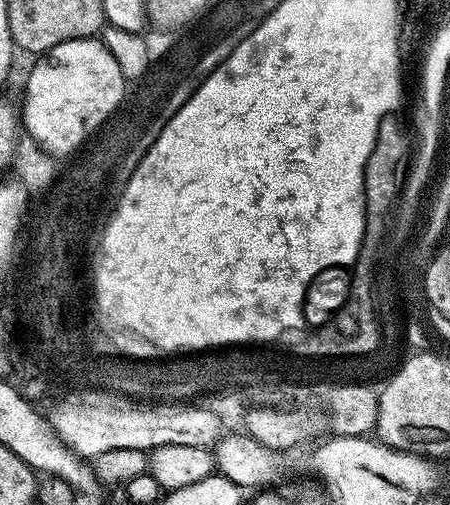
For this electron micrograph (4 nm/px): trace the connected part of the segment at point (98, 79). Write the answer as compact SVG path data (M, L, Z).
M97 37L68 40L47 50L35 62L38 63L31 68L26 78L26 103L20 106L25 133L27 130L42 145L41 149L46 154L51 150L70 150L70 145L85 134L89 126L94 126L94 121L102 118L105 110L110 110L110 105L115 102L120 92L120 66L116 64L112 52L108 52L108 48Z

